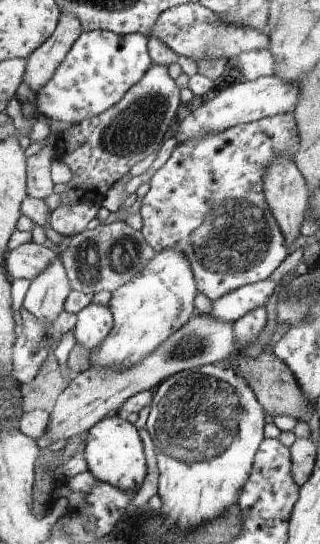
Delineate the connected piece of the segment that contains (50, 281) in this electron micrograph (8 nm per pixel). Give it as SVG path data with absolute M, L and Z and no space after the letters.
M56 256L48 269L30 282L22 306L42 323L50 323L62 315L73 290L65 262Z

